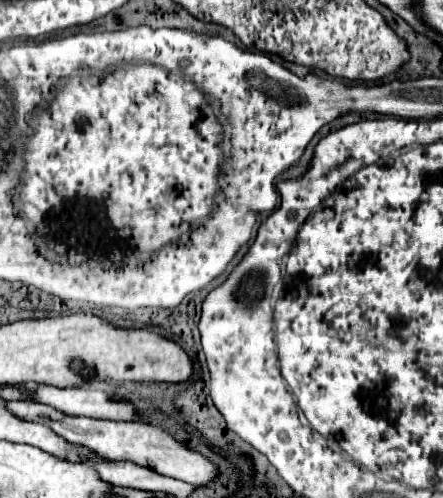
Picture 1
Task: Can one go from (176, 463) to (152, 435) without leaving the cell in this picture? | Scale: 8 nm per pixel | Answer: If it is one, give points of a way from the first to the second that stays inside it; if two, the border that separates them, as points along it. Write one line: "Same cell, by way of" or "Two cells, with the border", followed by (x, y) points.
Same cell, by way of (171, 444)

